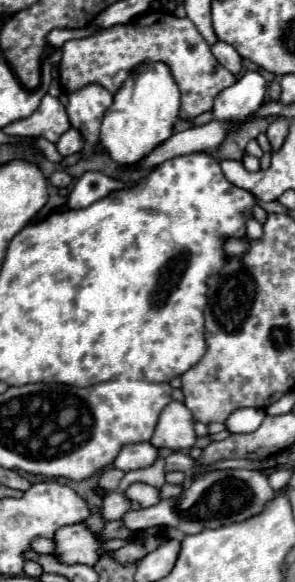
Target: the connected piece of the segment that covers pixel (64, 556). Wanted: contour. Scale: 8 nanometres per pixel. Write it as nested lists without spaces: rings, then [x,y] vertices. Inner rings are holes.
[[[86,524],[64,526],[56,532],[56,552],[58,560],[66,564],[86,564],[96,566],[100,560],[102,542],[96,532],[92,532]]]

